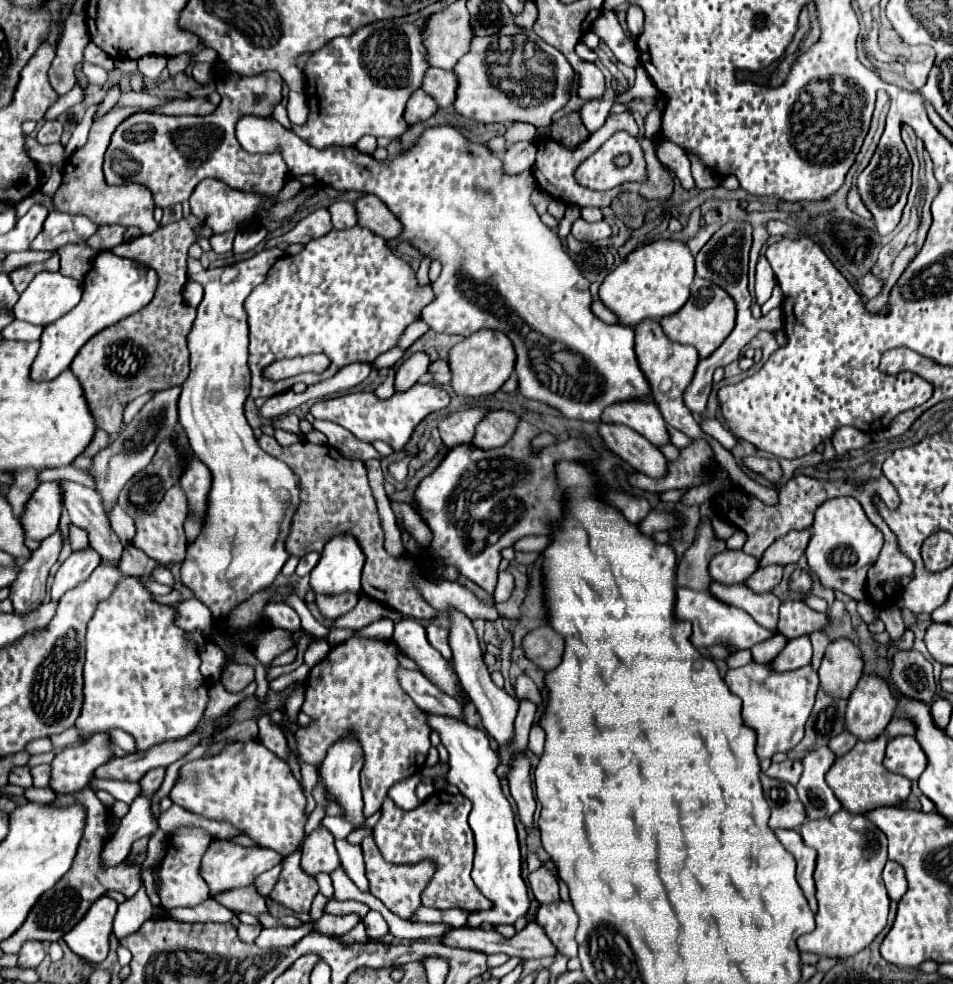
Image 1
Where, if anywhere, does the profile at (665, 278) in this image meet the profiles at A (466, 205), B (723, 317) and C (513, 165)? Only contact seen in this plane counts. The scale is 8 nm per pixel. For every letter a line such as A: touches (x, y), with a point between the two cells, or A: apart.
A: touches (625, 325)
B: touches (684, 304)
C: apart

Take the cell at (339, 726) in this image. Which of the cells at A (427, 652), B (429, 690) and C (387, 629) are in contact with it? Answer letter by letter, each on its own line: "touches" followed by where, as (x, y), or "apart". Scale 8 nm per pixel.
A: touches (394, 645)
B: touches (405, 691)
C: touches (372, 638)

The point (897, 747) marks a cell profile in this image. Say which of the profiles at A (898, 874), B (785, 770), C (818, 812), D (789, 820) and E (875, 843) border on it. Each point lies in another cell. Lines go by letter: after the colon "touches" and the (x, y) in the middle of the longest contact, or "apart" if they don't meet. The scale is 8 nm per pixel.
A: apart
B: apart
C: apart
D: apart
E: apart

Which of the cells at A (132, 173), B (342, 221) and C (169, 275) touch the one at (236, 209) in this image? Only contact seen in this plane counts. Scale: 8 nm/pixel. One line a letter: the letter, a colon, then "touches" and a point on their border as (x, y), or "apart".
A: touches (229, 186)
B: apart
C: touches (203, 223)

